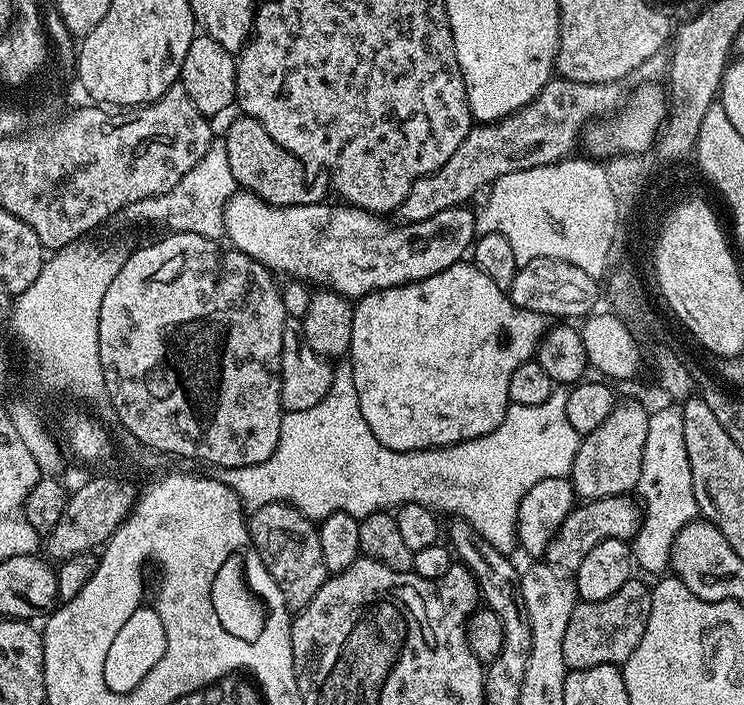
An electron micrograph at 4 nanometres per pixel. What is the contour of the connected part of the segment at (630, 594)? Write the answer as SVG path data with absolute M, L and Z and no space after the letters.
M633 578L619 590L614 590L610 598L576 603L570 614L570 623L566 625L566 638L562 638L562 658L566 658L569 669L603 664L623 666L630 654L634 654L638 642L642 642L642 634L650 618L651 592L648 584Z

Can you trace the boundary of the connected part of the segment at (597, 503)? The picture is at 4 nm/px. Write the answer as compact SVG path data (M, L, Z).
M631 495L611 496L577 503L572 513L564 519L562 526L554 534L554 538L548 543L547 563L565 574L575 574L578 566L582 566L582 558L586 558L586 554L590 554L590 550L594 550L598 542L631 541L640 528L641 519L641 505Z

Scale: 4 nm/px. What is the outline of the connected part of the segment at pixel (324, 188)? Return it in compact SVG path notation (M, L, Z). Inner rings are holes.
M243 114L237 117L228 131L223 133L223 138L226 140L230 171L243 191L252 192L268 204L277 204L283 208L299 204L319 204L327 197L324 195L329 195L329 181L316 180L313 184L308 184L308 176L304 173L305 161L290 154L282 146L278 146L278 142L270 138L262 122Z

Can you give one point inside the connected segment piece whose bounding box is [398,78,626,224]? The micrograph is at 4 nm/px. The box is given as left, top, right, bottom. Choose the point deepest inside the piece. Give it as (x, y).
(548, 129)

